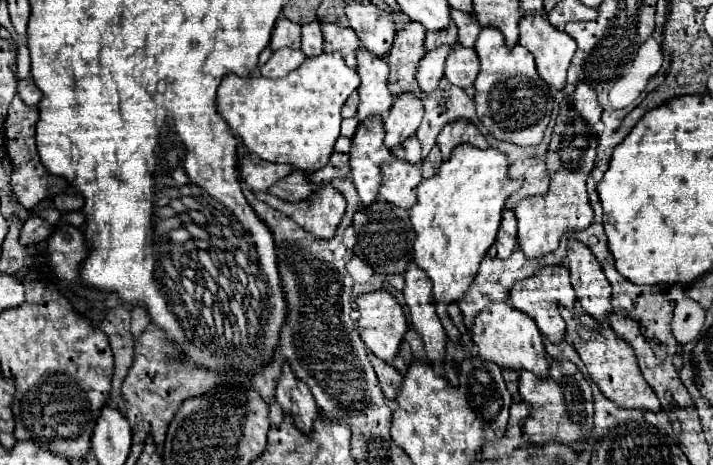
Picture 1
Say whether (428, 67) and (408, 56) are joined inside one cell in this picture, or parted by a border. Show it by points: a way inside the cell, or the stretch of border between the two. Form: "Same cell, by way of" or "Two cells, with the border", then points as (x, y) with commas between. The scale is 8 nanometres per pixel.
Two cells, with the border (425, 94), (422, 91), (422, 89), (420, 89), (418, 80), (415, 76), (415, 72), (419, 60), (422, 59), (422, 57), (427, 52)

